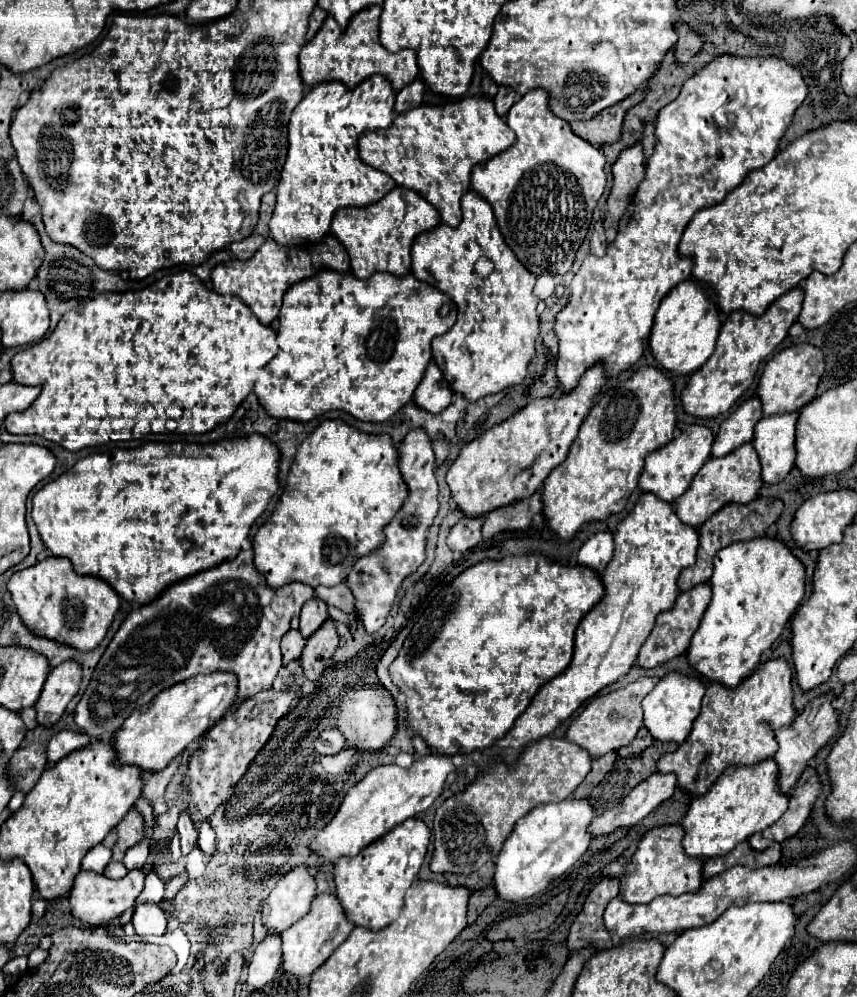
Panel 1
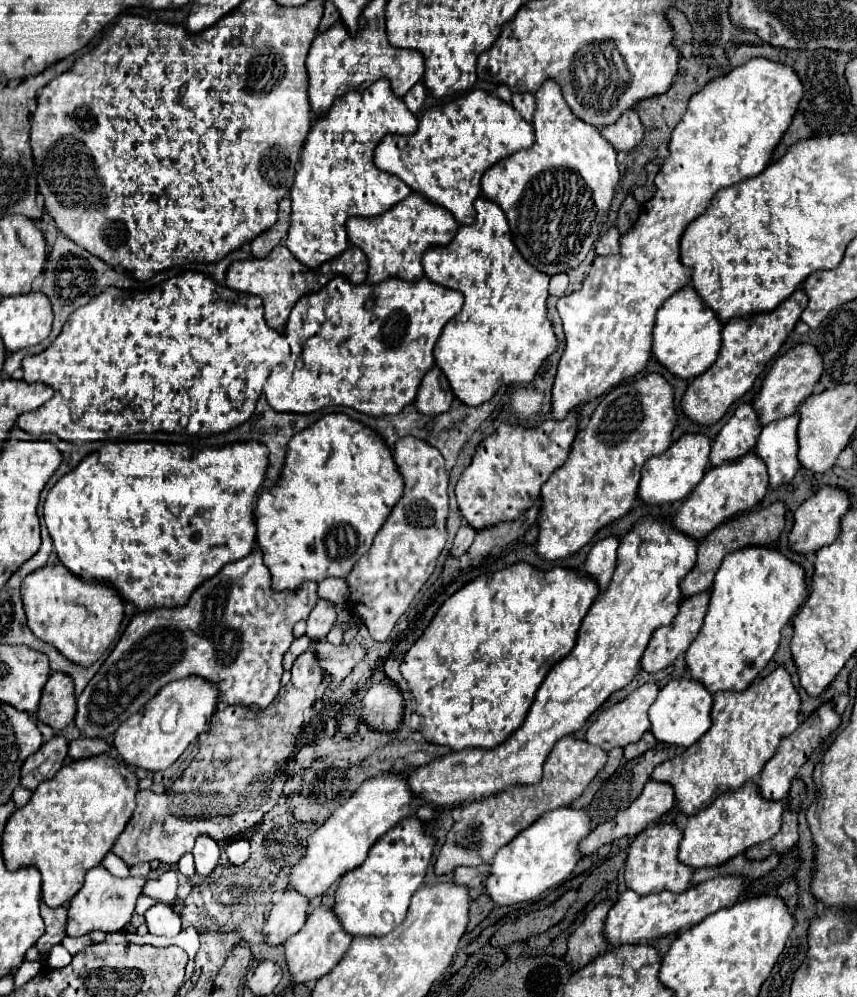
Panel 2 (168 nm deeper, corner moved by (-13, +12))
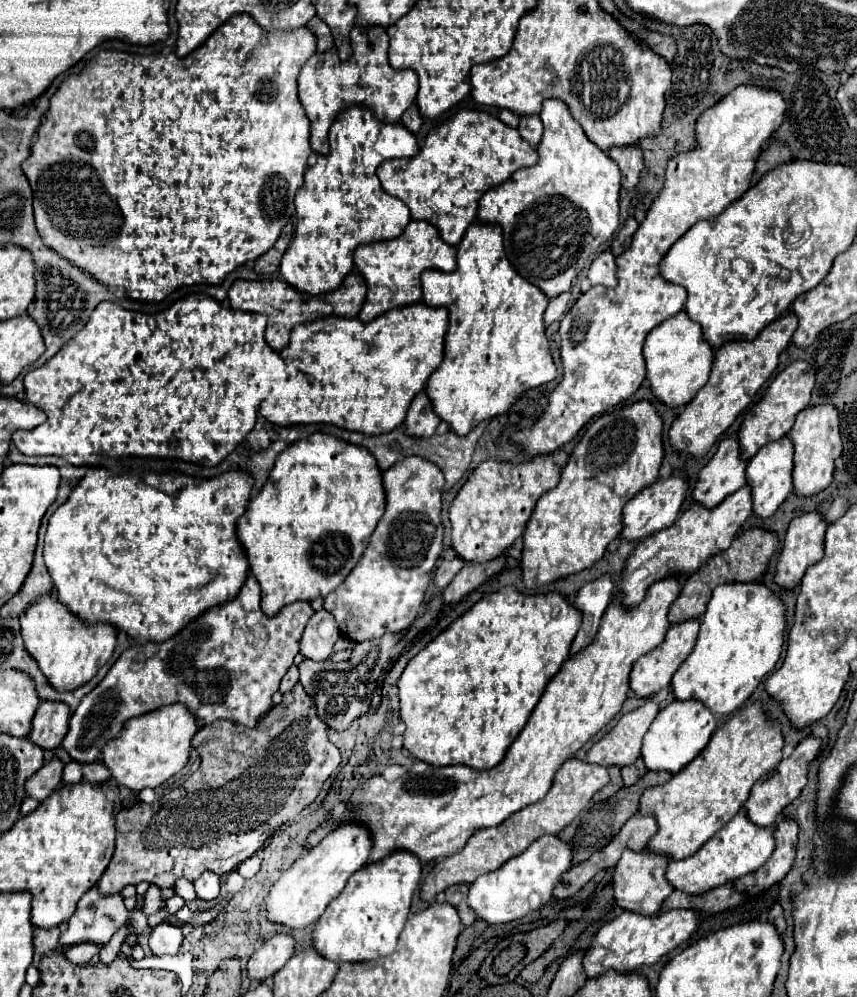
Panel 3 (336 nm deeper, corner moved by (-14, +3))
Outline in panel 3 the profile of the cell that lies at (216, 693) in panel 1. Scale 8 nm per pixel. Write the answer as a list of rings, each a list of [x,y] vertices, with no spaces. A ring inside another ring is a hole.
[[[164,705],[156,713],[146,713],[144,717],[136,717],[128,721],[118,737],[114,737],[102,749],[102,761],[108,765],[112,777],[118,785],[124,785],[132,791],[140,791],[144,787],[158,787],[172,775],[176,775],[186,763],[192,749],[192,737],[198,733],[198,721],[184,709],[184,705]]]

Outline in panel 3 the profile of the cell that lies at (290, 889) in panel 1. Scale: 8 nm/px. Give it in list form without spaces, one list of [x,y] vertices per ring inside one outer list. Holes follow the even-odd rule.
[[[276,933],[262,941],[260,947],[250,957],[246,969],[248,977],[254,981],[264,981],[284,967],[284,963],[294,955],[294,937]]]

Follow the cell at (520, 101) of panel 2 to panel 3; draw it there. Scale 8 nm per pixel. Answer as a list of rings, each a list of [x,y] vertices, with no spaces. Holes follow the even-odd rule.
[[[538,115],[536,117],[520,117],[518,131],[528,143],[538,145],[538,141],[542,139],[542,121],[540,121],[540,117]]]

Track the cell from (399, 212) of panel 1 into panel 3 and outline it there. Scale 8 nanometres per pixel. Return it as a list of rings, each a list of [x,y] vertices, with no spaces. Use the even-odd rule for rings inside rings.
[[[410,221],[404,233],[396,239],[358,245],[354,251],[354,263],[368,285],[366,303],[358,317],[362,321],[370,321],[394,307],[422,301],[420,273],[424,269],[456,269],[456,247],[446,245],[446,241],[440,241],[440,233],[436,233],[436,227],[428,225],[428,221]]]

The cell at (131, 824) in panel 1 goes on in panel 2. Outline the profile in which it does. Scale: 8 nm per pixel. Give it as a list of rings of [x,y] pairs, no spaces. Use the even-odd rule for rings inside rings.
[[[309,648],[295,660],[291,680],[279,690],[275,704],[265,710],[217,706],[209,732],[199,736],[199,754],[173,786],[163,794],[137,792],[135,812],[111,852],[127,866],[151,860],[175,866],[203,834],[221,844],[255,828],[267,812],[265,794],[271,790],[271,780],[281,776],[293,760],[295,740],[307,722],[307,710],[315,704],[315,690],[321,680],[323,672]]]

